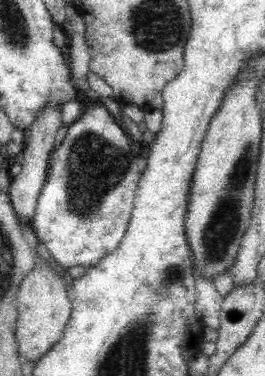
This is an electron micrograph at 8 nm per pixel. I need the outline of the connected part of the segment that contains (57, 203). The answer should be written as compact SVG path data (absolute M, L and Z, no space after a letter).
M79 102L84 111L79 119L69 125L67 136L49 157L47 178L30 223L38 241L44 244L53 259L66 269L77 265L86 269L95 267L103 257L117 249L131 219L134 197L141 177L123 126L109 114L102 102Z

